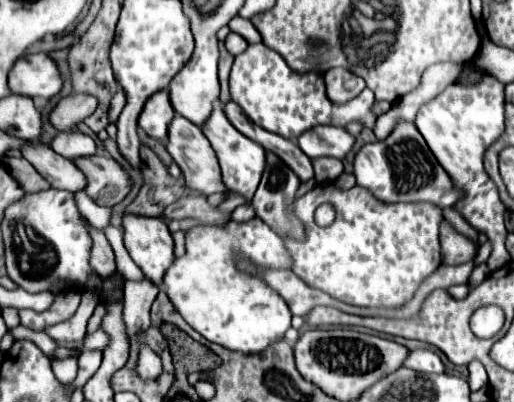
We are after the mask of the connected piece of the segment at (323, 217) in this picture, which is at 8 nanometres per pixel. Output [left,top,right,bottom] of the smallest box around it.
[315,204,335,226]

